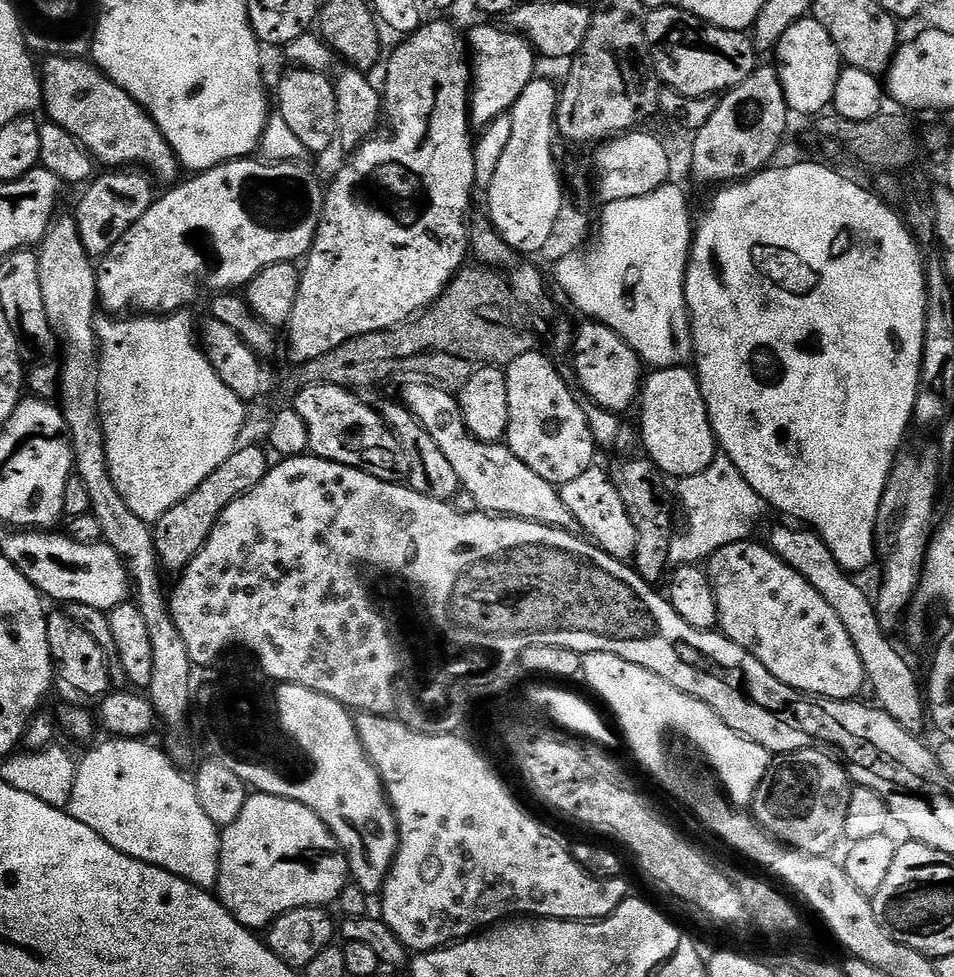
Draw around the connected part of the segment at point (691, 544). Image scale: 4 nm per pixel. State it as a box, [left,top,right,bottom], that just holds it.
[669,458,770,565]

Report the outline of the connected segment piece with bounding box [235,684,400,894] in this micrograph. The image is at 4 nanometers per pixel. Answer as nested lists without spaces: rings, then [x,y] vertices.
[[[280,684],[277,689],[274,698],[280,701],[280,712],[284,712],[288,732],[292,732],[292,736],[296,736],[312,756],[316,756],[316,776],[309,776],[308,784],[300,784],[300,788],[288,788],[284,780],[268,776],[264,768],[235,770],[237,774],[244,772],[244,783],[256,792],[285,796],[314,810],[314,814],[318,814],[332,831],[332,837],[340,843],[355,887],[369,894],[379,893],[400,848],[400,827],[396,824],[392,805],[388,803],[384,782],[356,732],[353,713],[334,698],[318,694],[306,686]]]

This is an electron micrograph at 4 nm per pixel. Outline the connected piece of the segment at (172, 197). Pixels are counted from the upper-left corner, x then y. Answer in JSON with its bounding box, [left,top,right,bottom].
[96,158,326,314]

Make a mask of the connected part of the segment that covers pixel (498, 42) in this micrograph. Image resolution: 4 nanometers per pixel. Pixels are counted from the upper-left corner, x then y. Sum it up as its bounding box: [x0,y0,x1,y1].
[466,22,537,130]

